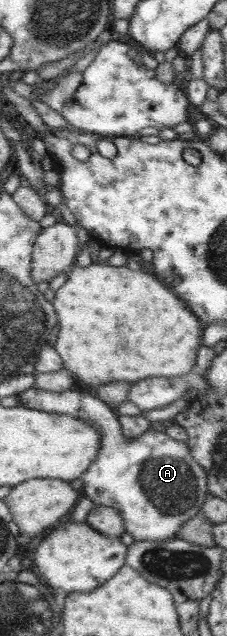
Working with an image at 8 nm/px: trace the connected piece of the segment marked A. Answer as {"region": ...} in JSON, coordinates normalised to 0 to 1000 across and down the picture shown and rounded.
{"region":[[[132,608],[75,619],[93,638],[198,646],[251,648],[278,653],[330,654],[383,660],[436,682],[445,682],[445,703],[419,723],[352,748],[366,758],[357,778],[401,785],[423,794],[498,797],[542,813],[551,836],[577,840],[595,851],[727,851],[780,844],[780,835],[815,819],[850,814],[890,802],[894,791],[921,780],[912,745],[841,717],[824,698],[744,687],[727,678],[656,673],[612,681],[586,690],[559,689],[533,678],[533,665],[502,642],[436,624],[366,615],[291,613],[286,616],[198,616],[172,610]]]}

